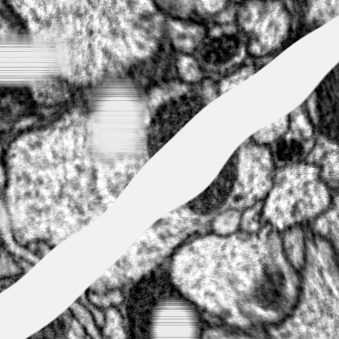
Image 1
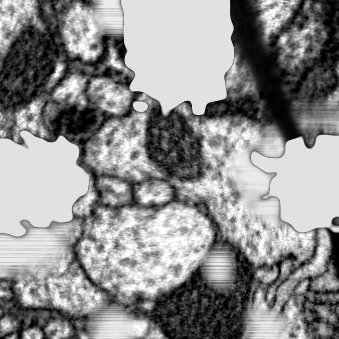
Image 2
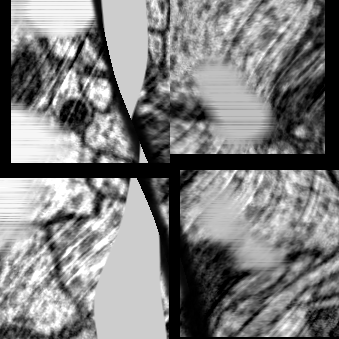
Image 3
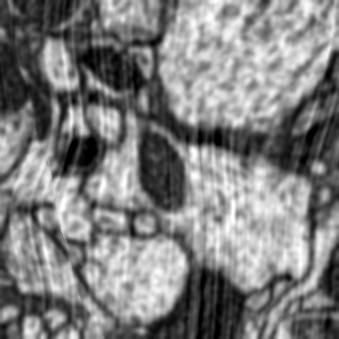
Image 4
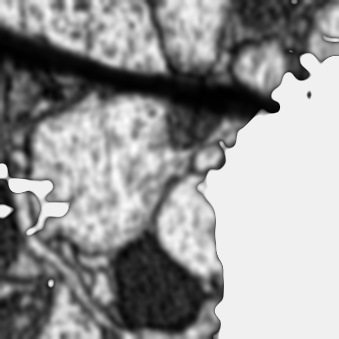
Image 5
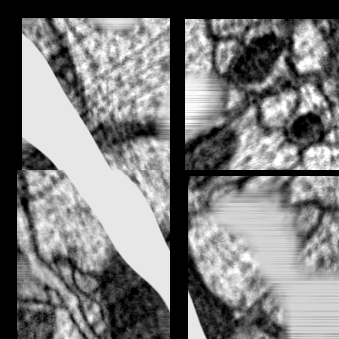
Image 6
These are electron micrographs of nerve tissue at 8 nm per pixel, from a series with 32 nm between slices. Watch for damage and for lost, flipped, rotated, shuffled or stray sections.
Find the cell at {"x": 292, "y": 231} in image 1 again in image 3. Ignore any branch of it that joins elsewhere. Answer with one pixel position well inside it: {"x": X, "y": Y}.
{"x": 62, "y": 232}

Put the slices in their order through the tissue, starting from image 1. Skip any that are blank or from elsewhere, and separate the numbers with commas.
1, 5, 2, 4, 6, 3

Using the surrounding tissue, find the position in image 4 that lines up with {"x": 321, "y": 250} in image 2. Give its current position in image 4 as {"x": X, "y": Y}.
{"x": 315, "y": 270}

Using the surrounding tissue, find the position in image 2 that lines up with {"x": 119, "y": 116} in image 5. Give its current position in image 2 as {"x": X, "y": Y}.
{"x": 244, "y": 145}

